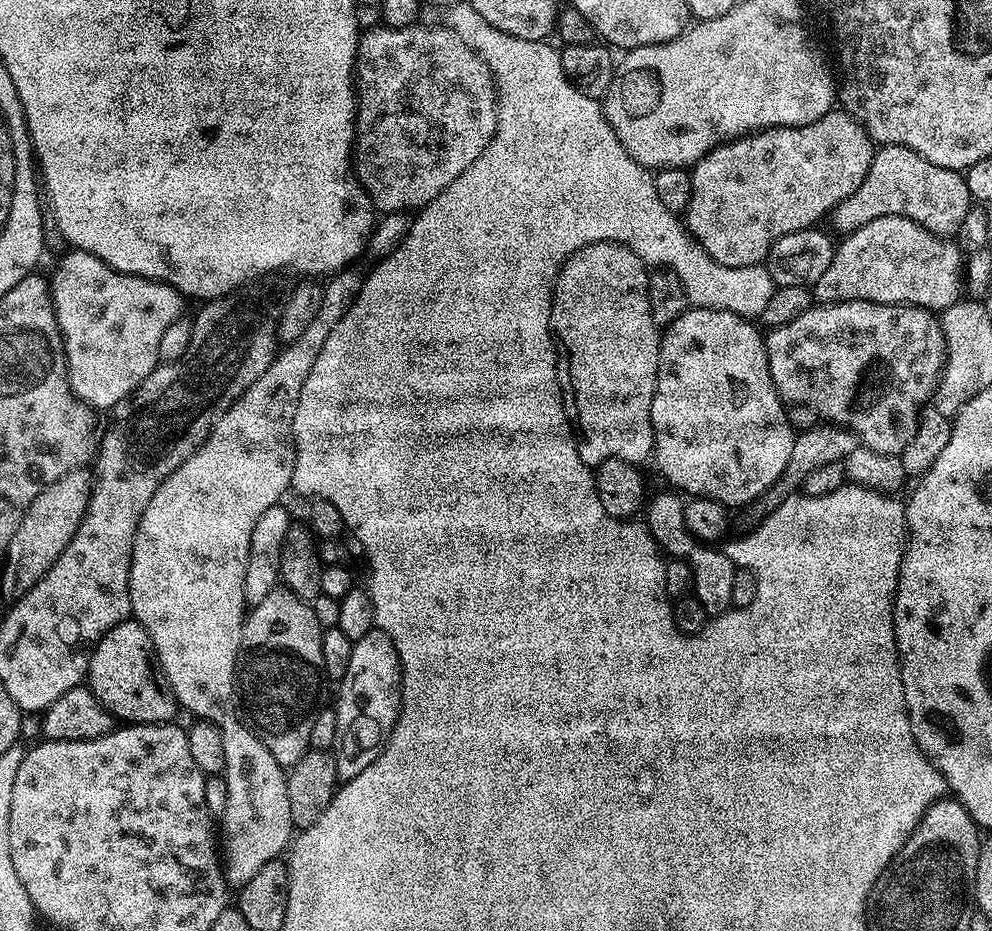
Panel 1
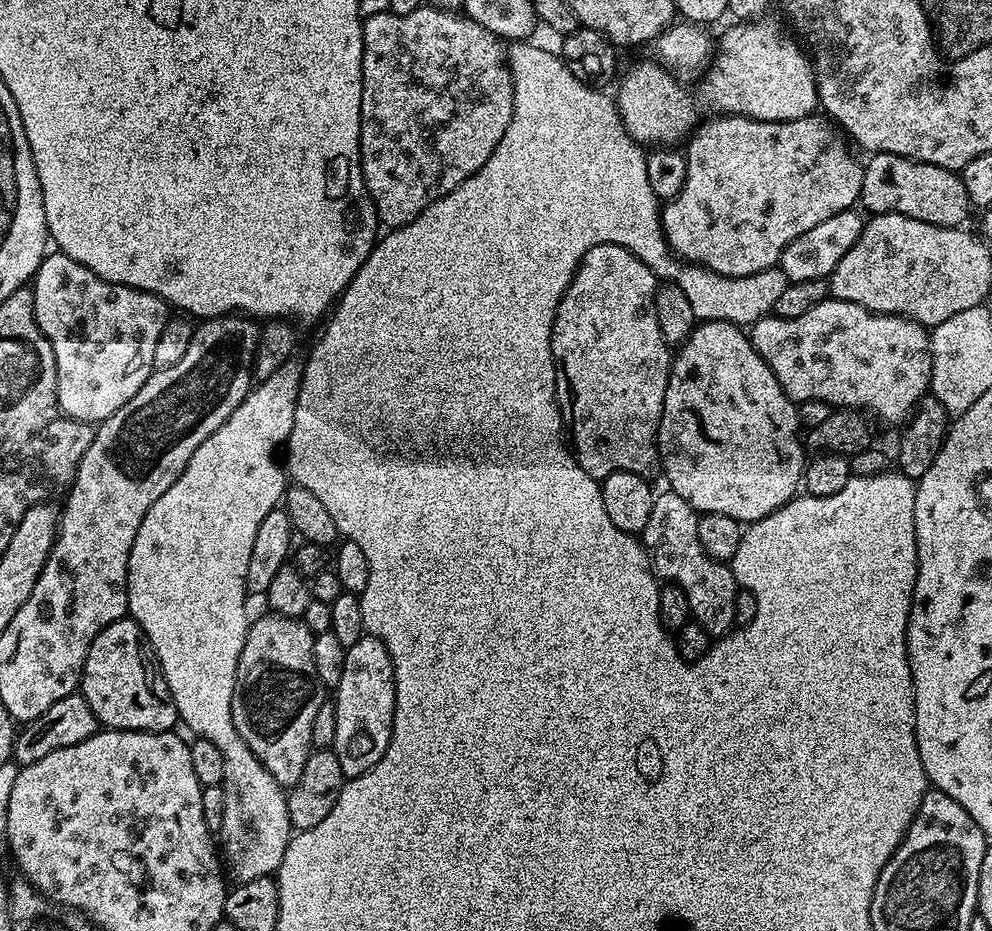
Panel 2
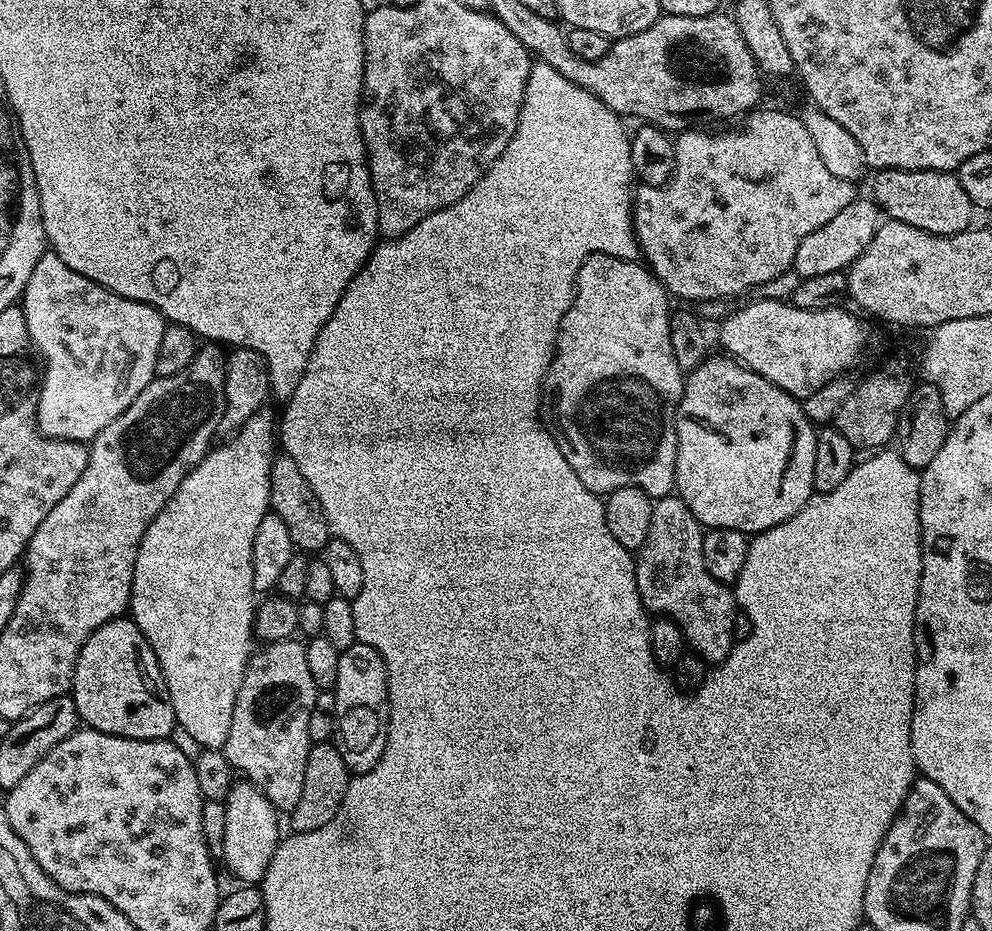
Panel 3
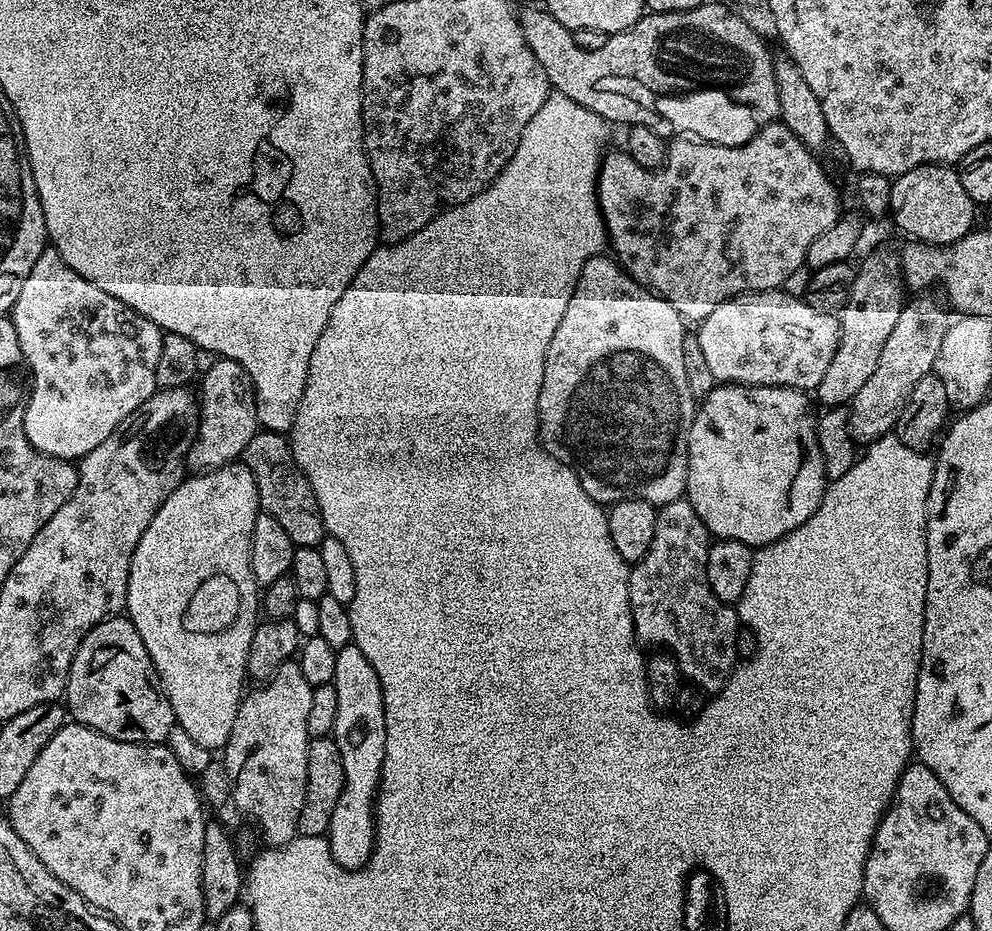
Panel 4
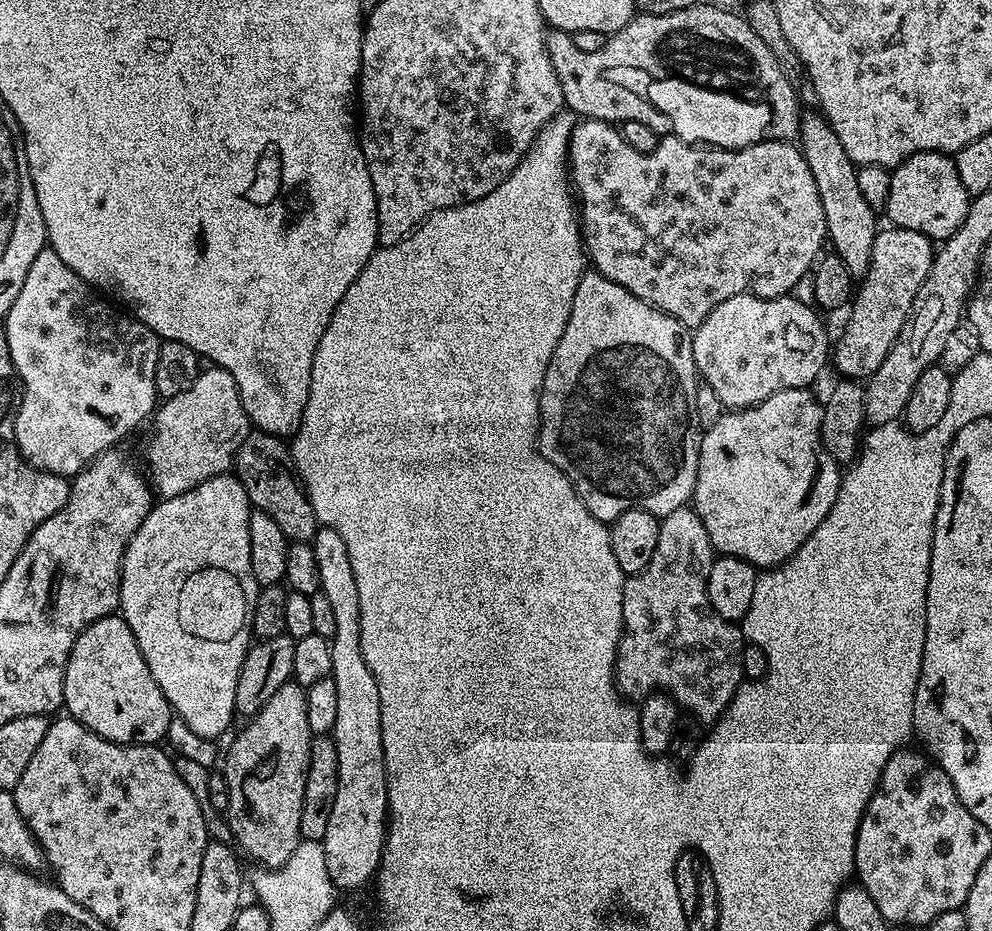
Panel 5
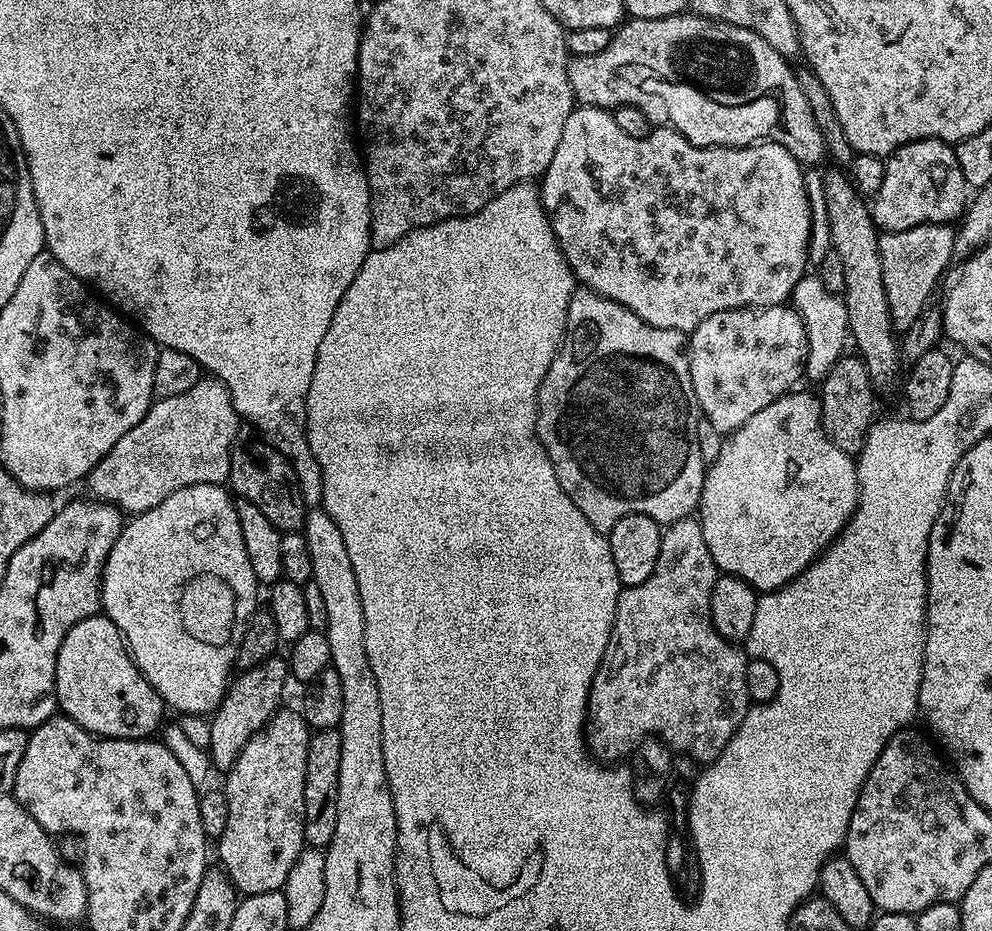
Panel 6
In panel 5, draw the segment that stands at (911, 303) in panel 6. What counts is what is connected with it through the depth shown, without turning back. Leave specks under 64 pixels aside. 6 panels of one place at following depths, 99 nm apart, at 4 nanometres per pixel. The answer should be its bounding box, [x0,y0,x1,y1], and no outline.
[830,226,934,382]

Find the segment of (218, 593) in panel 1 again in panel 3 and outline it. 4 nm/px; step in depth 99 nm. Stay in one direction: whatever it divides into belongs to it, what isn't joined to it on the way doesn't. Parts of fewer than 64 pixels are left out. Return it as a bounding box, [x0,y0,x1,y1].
[130,410,282,885]

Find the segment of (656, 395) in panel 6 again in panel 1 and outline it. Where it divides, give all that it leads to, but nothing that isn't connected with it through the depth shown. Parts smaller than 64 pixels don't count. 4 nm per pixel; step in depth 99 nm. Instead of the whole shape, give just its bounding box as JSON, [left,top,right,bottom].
[550,240,662,466]

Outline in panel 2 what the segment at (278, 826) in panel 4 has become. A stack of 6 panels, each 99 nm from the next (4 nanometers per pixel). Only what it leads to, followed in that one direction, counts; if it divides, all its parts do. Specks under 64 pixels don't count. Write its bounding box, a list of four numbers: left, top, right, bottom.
[232,614,326,790]

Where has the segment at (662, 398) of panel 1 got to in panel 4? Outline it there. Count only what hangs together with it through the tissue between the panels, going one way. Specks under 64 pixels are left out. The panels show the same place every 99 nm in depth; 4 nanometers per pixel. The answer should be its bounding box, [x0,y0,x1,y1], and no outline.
[684,384,826,550]

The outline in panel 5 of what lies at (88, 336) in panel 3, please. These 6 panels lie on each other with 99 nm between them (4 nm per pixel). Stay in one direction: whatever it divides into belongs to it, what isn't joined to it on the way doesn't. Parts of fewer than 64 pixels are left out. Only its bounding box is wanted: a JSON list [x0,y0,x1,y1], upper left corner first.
[2,246,160,478]

